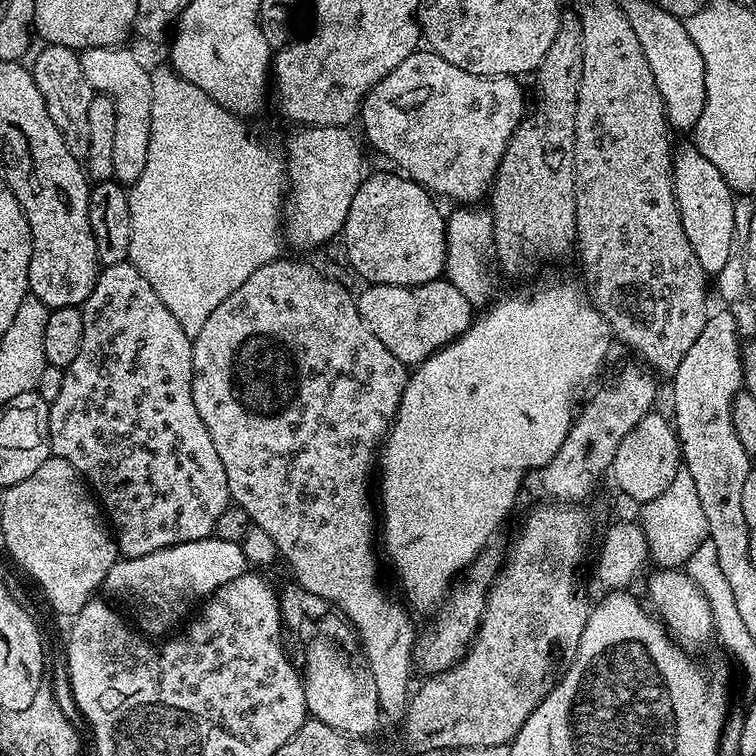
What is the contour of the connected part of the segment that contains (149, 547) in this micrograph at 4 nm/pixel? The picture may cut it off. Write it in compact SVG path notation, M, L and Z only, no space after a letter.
M132 263L109 264L99 273L99 275L97 275L94 290L89 294L87 300L85 300L82 305L82 346L78 349L78 354L74 357L74 362L70 362L70 366L64 369L62 391L58 394L58 398L54 398L54 402L46 412L48 417L48 443L50 445L51 455L60 456L66 462L70 462L70 466L74 466L81 477L90 485L91 491L94 493L106 517L107 523L110 525L115 535L116 547L119 555L124 558L142 558L142 554L154 554L154 550L162 550L163 548L174 546L175 544L205 540L208 536L215 533L218 514L222 514L222 510L226 510L230 507L226 470L222 470L222 458L218 458L218 450L214 450L214 442L210 442L210 430L206 430L206 422L202 422L202 418L198 418L198 406L194 406L194 394L192 393L192 341L193 337L187 336L182 330L182 326L178 326L178 318L174 318L174 314L170 314L170 310L166 310L162 298L158 298L158 294L154 294L150 282L146 282L146 278L132 265Z

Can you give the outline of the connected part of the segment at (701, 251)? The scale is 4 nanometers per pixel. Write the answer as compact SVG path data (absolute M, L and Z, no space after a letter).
M692 144L680 145L673 153L672 183L675 186L676 205L682 228L698 262L702 263L705 273L720 272L733 253L735 243L733 234L735 204L734 192L726 184L720 170L715 168L707 158Z

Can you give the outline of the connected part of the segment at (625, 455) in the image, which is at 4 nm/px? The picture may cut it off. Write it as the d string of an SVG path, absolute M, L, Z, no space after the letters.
M648 412L642 422L638 422L638 426L634 426L634 430L630 430L626 438L622 438L610 469L610 476L616 479L615 487L630 494L641 506L666 491L682 468L680 439L676 437L673 421L667 415L659 416L658 412Z

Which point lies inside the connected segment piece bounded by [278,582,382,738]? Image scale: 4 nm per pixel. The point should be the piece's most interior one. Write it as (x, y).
(340, 691)

